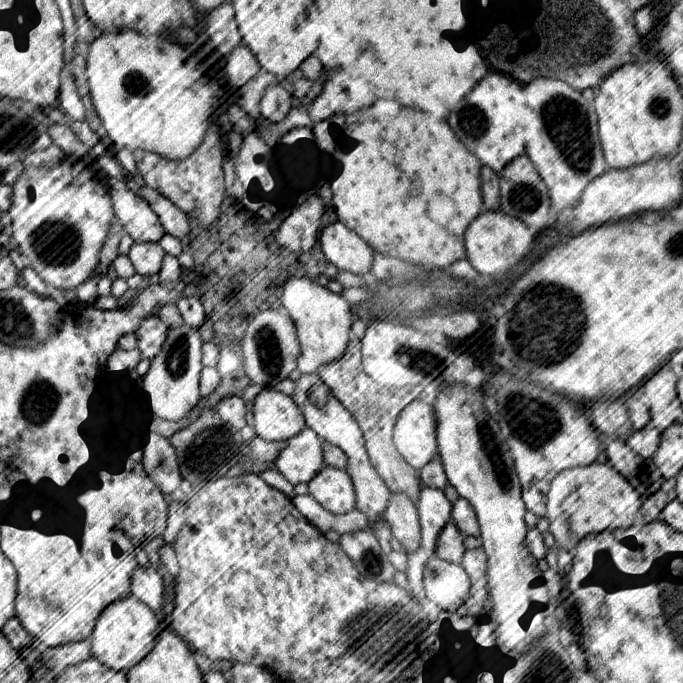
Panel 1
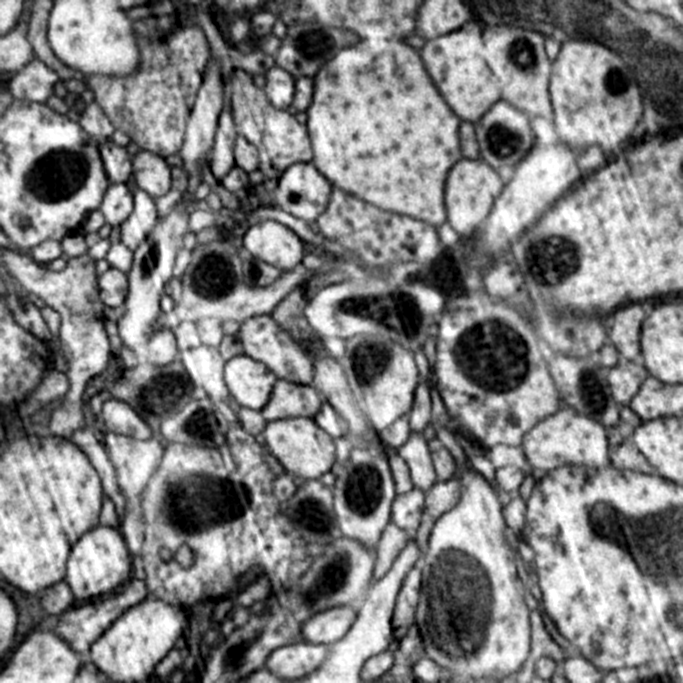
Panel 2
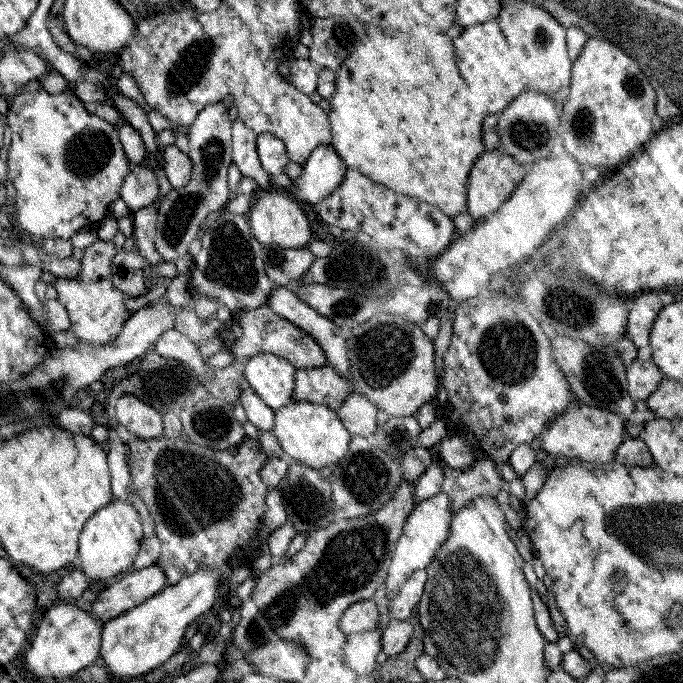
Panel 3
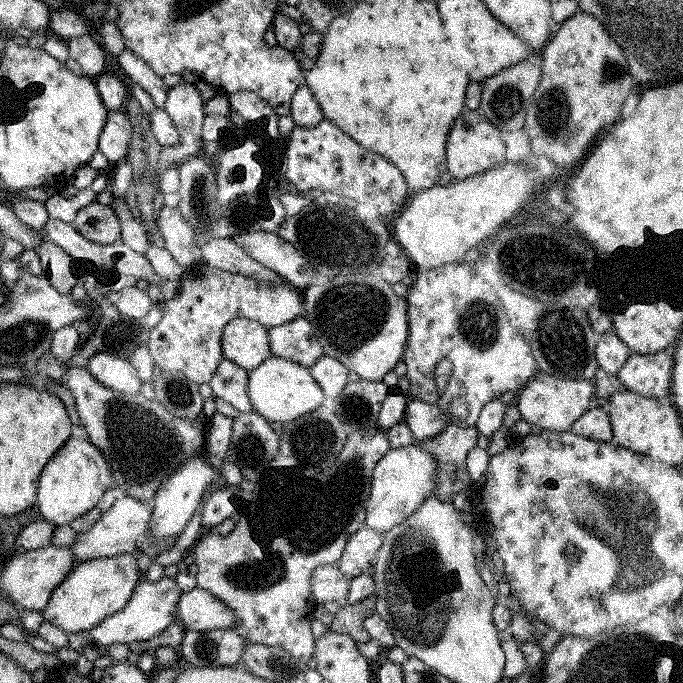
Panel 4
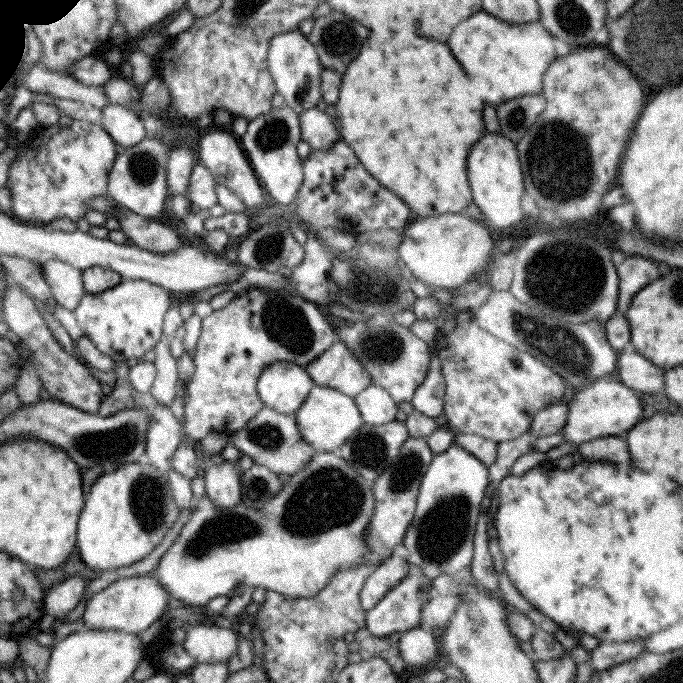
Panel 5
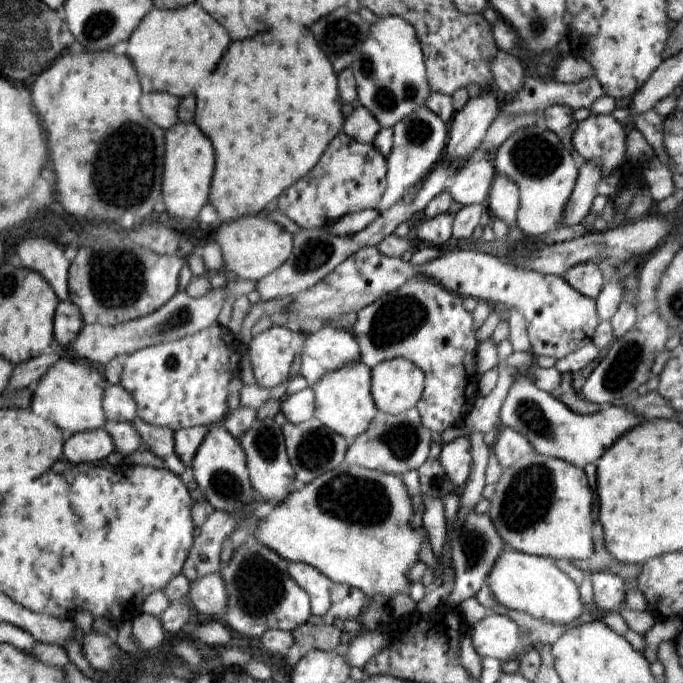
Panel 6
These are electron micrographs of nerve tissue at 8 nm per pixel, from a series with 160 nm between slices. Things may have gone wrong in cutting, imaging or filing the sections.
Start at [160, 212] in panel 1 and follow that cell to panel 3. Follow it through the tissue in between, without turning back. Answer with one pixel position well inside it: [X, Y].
[177, 165]

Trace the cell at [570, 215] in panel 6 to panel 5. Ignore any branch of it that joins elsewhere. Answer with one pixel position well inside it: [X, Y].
[153, 237]

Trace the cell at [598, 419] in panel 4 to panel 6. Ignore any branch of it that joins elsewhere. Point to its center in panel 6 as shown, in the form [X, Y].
[90, 446]

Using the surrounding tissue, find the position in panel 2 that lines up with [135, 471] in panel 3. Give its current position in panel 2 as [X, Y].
[123, 481]

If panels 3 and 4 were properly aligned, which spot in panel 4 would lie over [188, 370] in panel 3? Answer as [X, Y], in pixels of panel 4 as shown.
[153, 326]

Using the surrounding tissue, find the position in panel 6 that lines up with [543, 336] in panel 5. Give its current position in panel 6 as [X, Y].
[139, 336]

